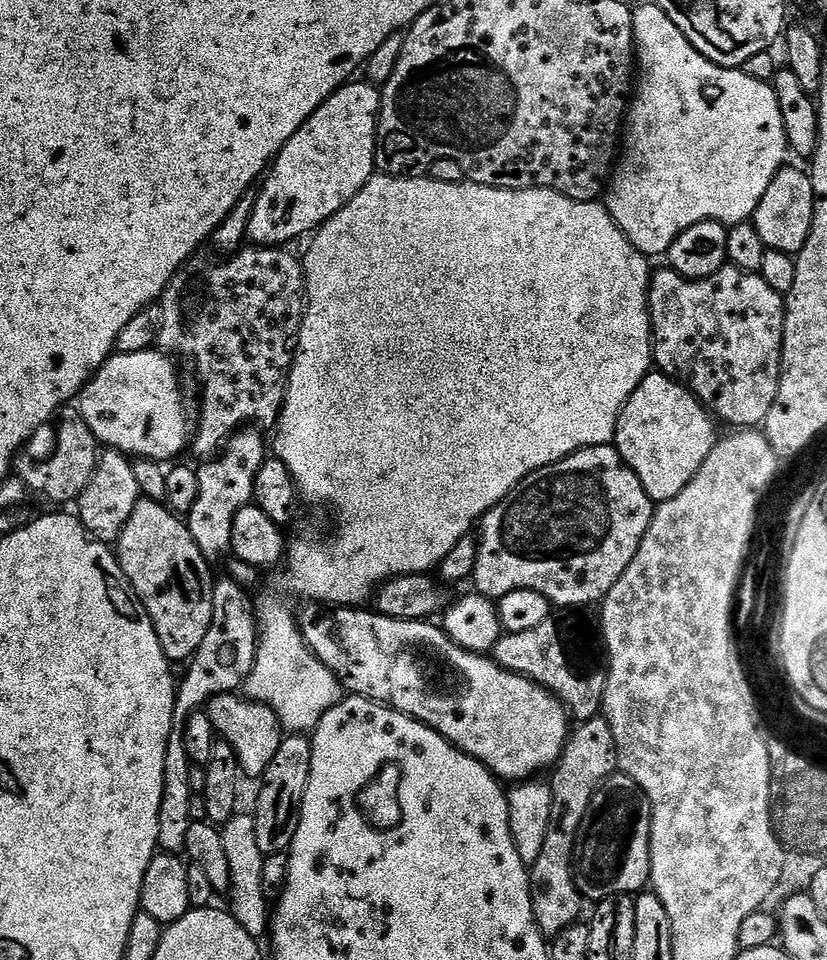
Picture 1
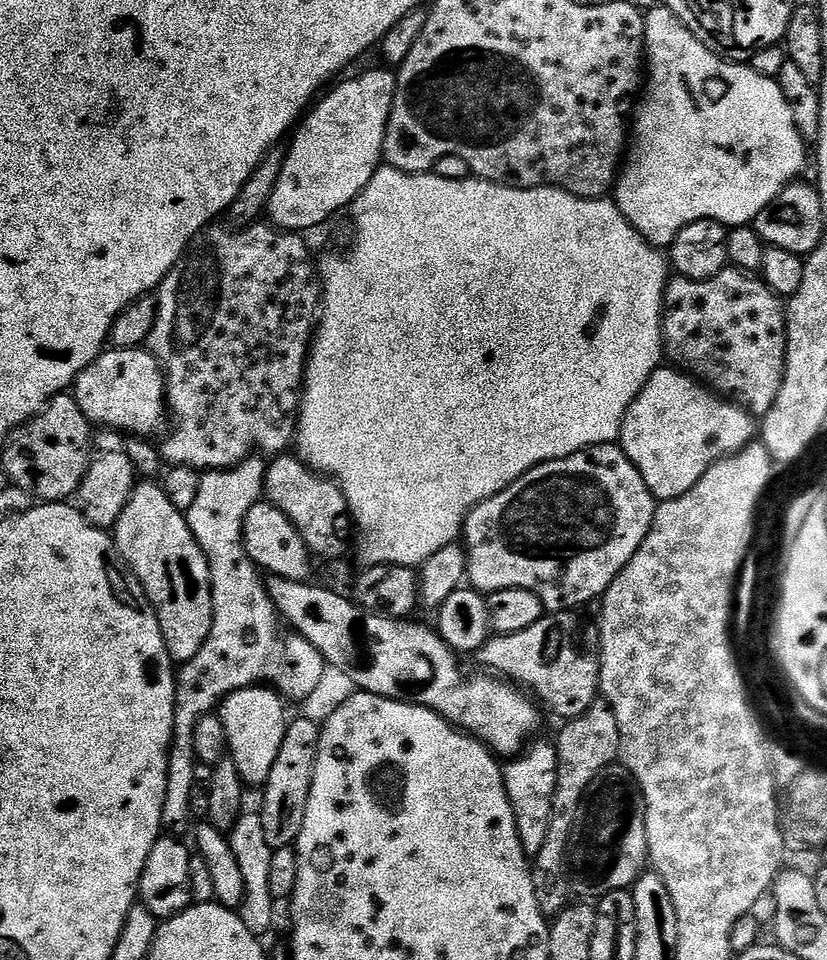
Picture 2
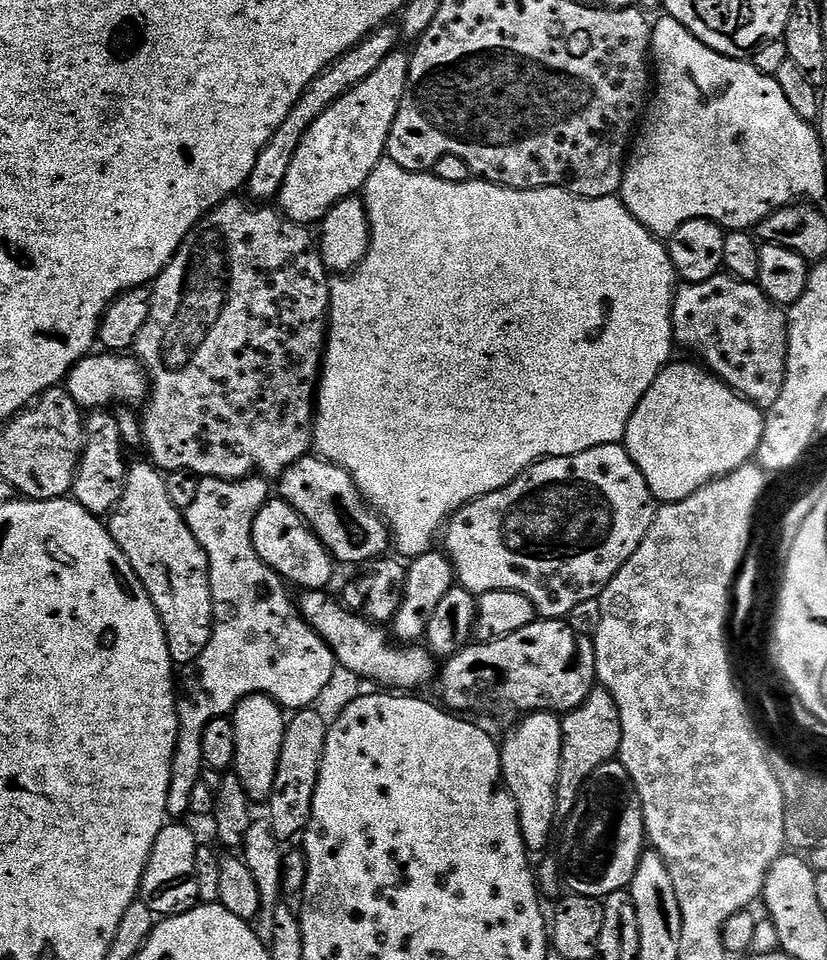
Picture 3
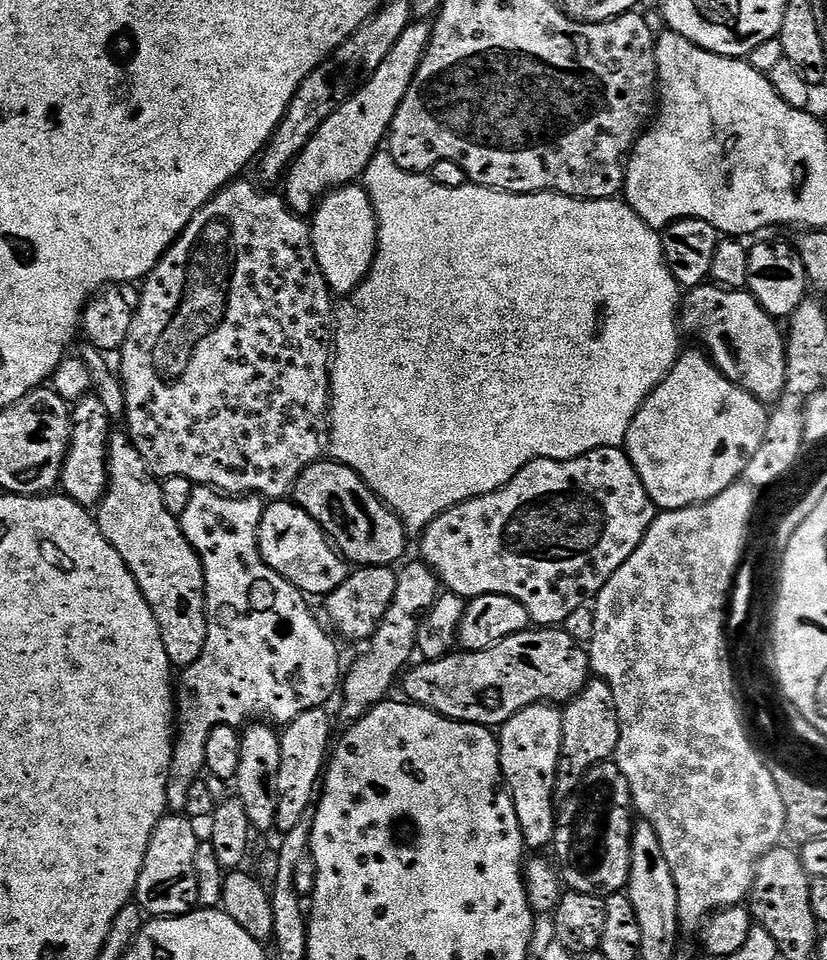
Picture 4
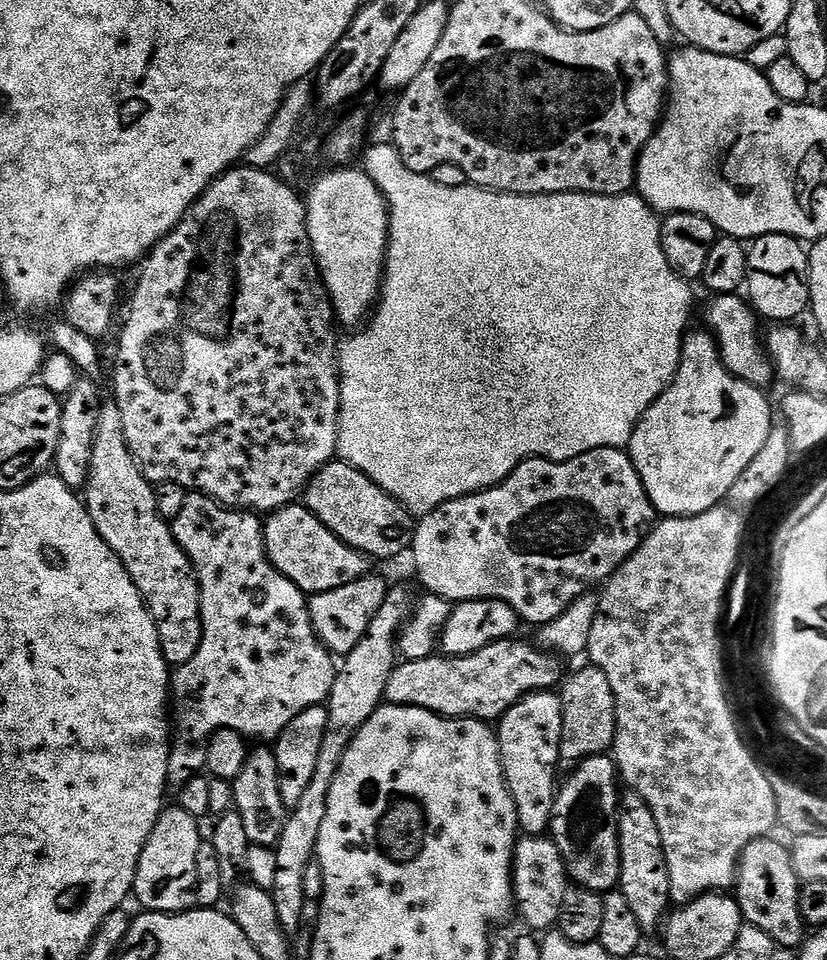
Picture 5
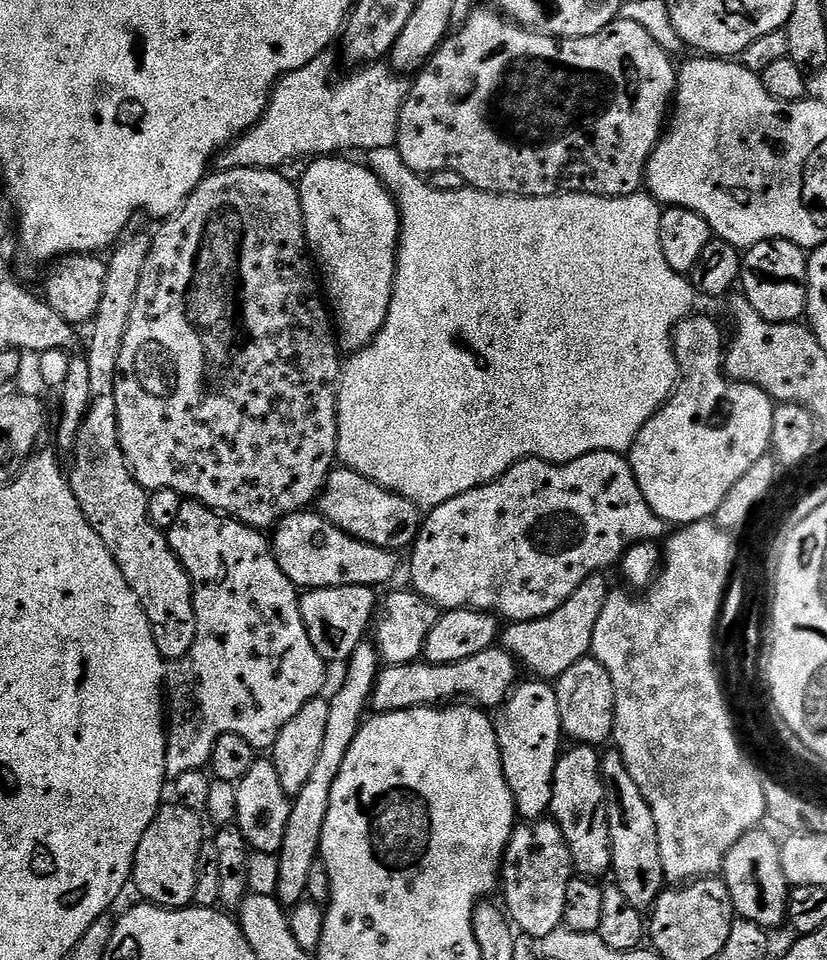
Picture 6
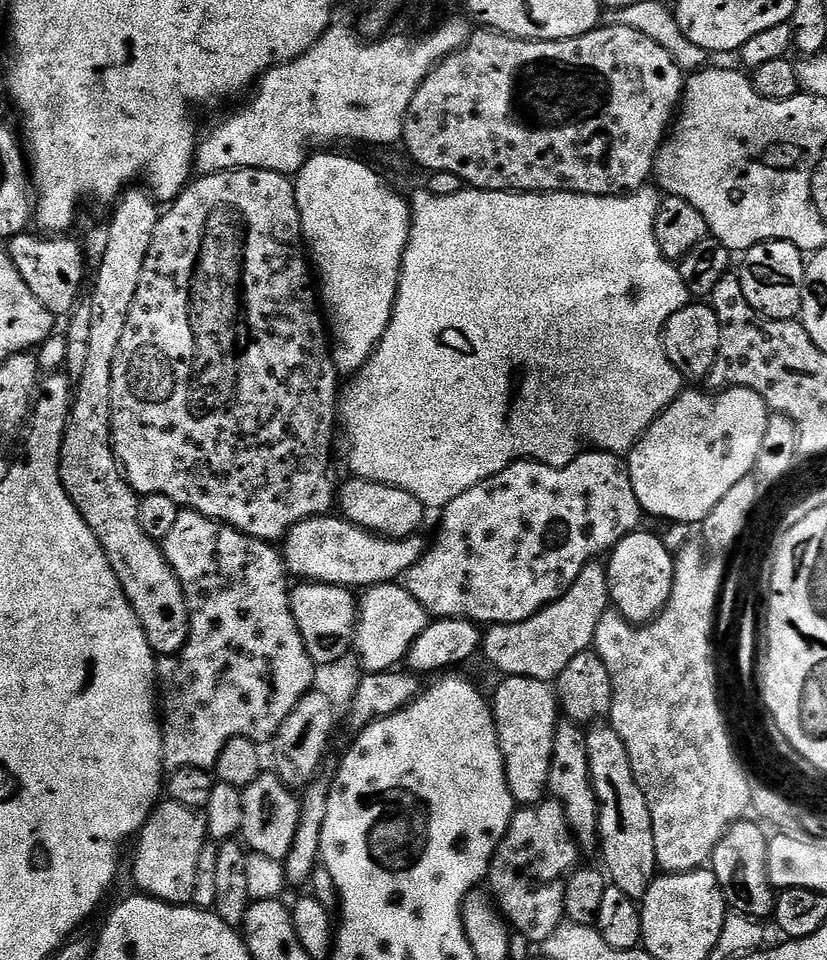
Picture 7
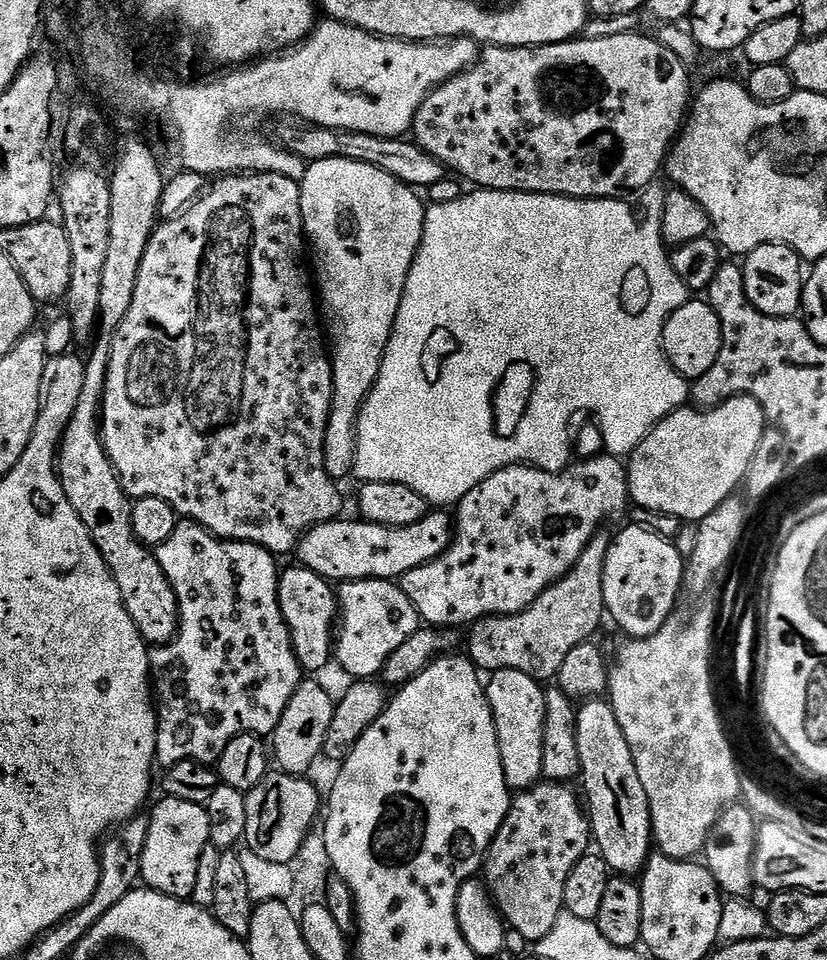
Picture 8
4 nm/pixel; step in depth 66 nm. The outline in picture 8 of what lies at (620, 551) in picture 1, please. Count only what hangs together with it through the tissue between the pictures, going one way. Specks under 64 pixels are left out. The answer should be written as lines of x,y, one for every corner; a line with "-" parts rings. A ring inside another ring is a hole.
601,454
601,456
592,456
589,460
582,461
581,464
576,463
569,463
568,467
562,472
547,472
527,464
515,464
509,468
503,468
494,474
490,474
490,478
478,482
478,486
474,486
474,490
470,490
470,494
466,494
466,498
462,498
460,503
455,505
452,545
437,560
432,560
429,564
423,564
414,570
410,570
406,575
401,576
398,581
401,590
406,594
406,598
410,598
414,610
420,615
421,621
425,625
445,630
460,630
460,627
463,629
465,626
471,626
487,616
509,616
526,610
546,589
557,584
575,566
578,558
582,558
588,543
596,537
597,532
601,531
607,520
622,515
627,508
630,508
628,469
623,459

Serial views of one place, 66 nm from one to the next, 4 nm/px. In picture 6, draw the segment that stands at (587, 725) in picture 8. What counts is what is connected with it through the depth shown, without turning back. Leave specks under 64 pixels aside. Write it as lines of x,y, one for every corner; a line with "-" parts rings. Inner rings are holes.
606,751
600,758
600,776
604,780
604,797
606,798
606,814
610,830
610,850
612,851
611,879
622,894
639,912
647,913
652,903
660,897
666,887
662,870
662,850
658,850
658,826
654,826
654,814
650,814
650,806
646,798
642,798
642,790
630,778
630,770
626,770
626,762
622,762
619,752

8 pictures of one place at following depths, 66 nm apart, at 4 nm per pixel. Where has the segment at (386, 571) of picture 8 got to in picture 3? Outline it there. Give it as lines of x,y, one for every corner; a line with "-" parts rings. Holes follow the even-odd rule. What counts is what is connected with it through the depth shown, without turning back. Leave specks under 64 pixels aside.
270,498
262,510
258,510
258,518
254,518
252,541
258,558
262,558
262,562
266,562
266,566
274,569
281,580
289,585
297,584
300,590
324,590
329,587
327,584
332,580
334,569
332,555
286,501

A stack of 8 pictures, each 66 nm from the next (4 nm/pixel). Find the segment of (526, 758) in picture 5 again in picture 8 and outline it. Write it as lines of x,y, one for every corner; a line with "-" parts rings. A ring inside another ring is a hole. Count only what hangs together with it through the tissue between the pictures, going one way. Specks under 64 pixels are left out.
498,670
486,680
486,691
494,726
498,734
498,750
502,754
502,770
513,790
533,788
542,780
542,730
546,722
546,691
541,681
522,674
522,670

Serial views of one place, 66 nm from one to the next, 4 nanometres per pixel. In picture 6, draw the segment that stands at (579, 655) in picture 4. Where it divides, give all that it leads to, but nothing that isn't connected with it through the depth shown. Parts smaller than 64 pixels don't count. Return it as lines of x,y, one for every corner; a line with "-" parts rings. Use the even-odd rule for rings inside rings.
493,646
482,650
482,654
474,654
474,658
466,658
462,662
450,662
449,664
429,664
427,662
417,662
415,664
390,664
381,667
376,675
374,690
370,701
370,708
373,713
381,712
401,712
421,706
440,706
445,702
456,702
459,696
465,696
465,701
479,706
485,710
499,709
500,705
507,700
513,688
518,683
518,665
516,659
503,647

